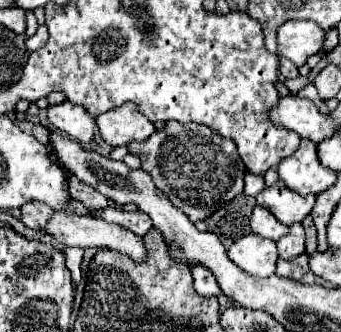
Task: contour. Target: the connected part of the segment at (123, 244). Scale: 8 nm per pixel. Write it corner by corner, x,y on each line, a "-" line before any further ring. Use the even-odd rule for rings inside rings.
54,213
50,219
50,227
46,227
46,233
54,235
60,243
66,247
82,247
82,249
108,249
108,251
118,251
122,255
128,255
136,263
144,263
148,249
144,243
144,237
132,233
126,227
120,227
116,223
106,223
104,219
94,219
90,215
58,215

